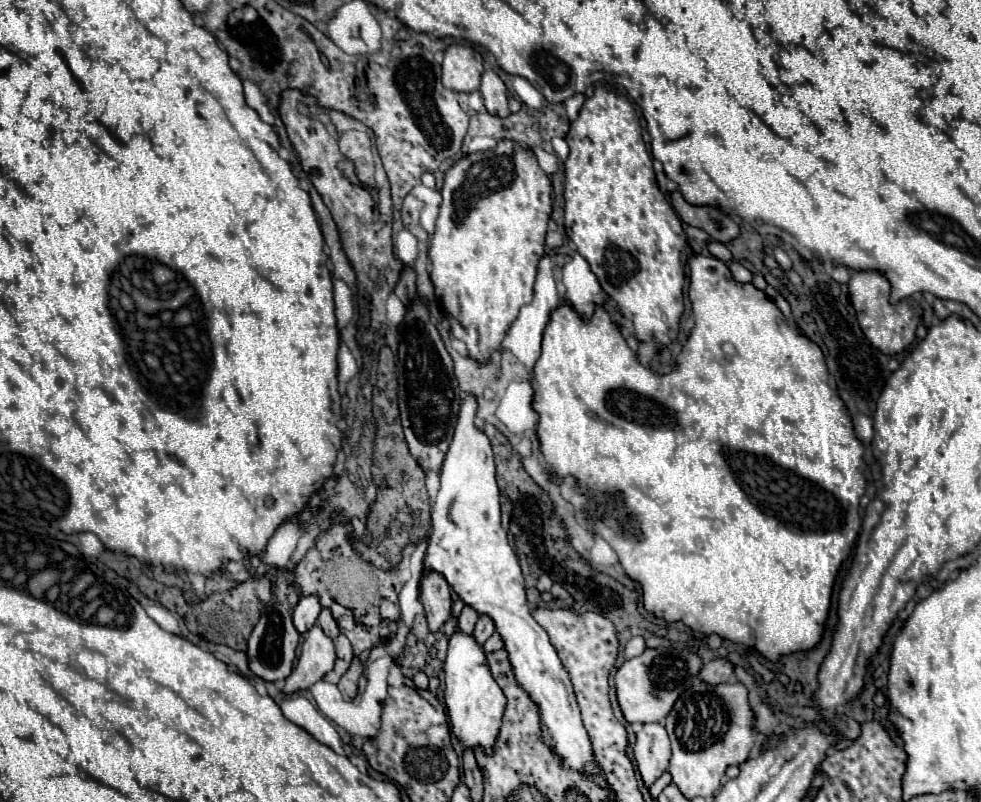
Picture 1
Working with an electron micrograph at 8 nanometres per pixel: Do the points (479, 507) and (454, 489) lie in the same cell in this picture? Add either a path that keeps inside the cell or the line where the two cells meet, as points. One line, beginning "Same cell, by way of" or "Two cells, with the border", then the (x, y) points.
Same cell, by way of (456, 487)

